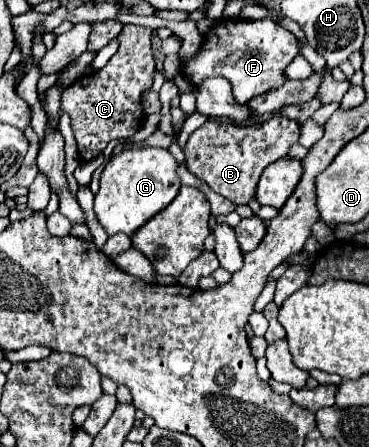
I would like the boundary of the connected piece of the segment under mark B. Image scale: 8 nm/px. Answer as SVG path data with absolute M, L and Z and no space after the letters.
M274 116L262 126L254 126L254 128L252 126L236 128L230 124L206 122L190 134L184 146L184 156L186 156L186 166L194 176L202 178L216 194L240 206L256 198L256 186L262 170L268 164L276 162L278 158L284 158L288 150L294 144L298 144L298 140L300 140L300 124L282 116Z

